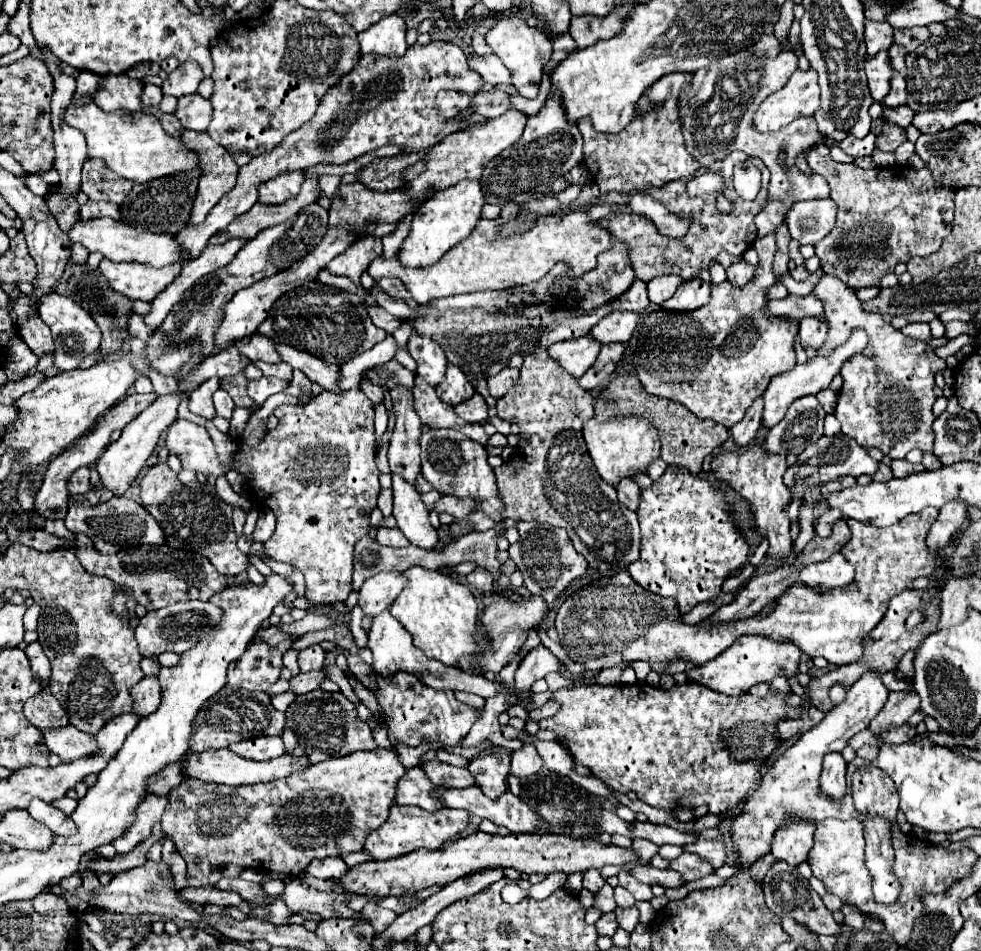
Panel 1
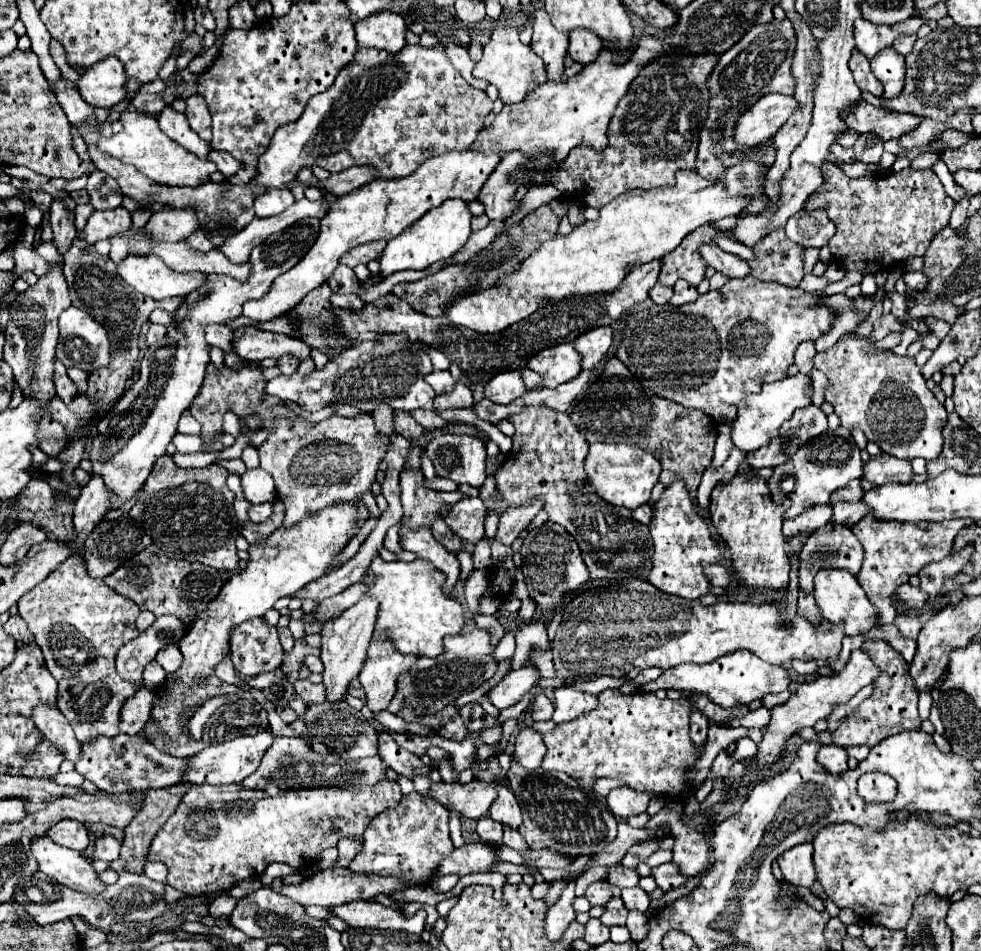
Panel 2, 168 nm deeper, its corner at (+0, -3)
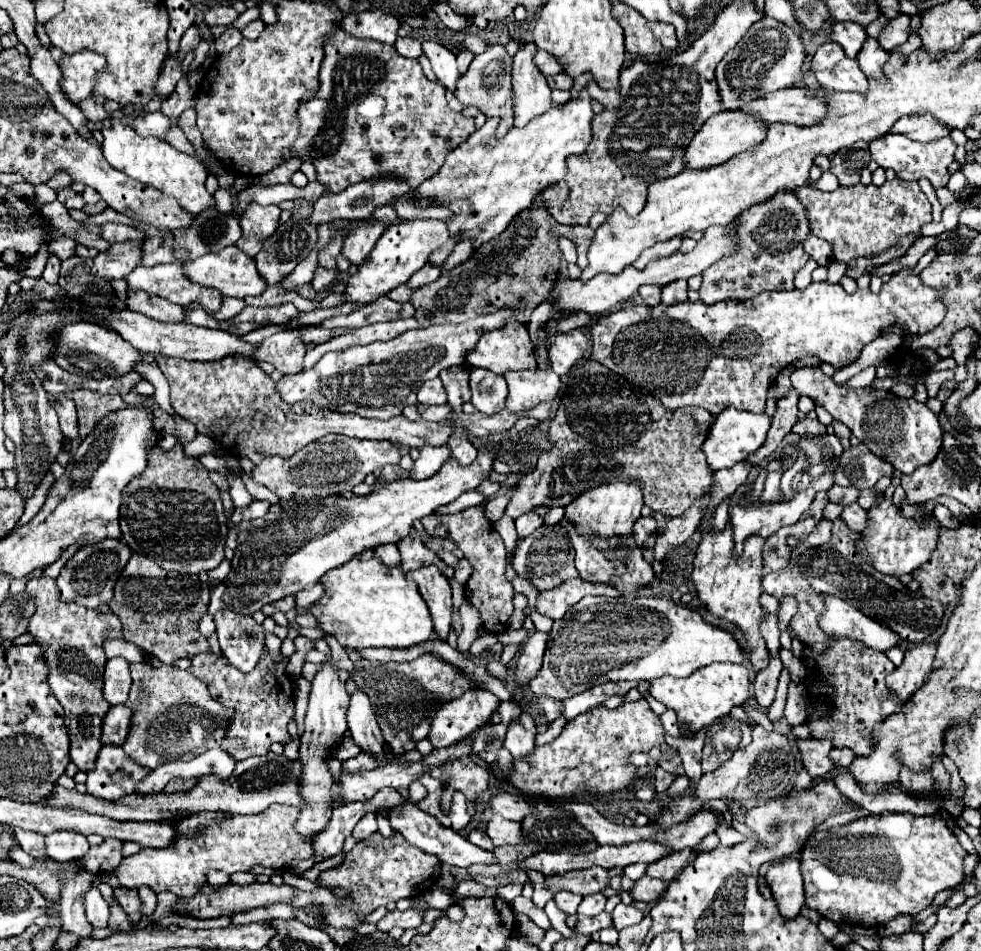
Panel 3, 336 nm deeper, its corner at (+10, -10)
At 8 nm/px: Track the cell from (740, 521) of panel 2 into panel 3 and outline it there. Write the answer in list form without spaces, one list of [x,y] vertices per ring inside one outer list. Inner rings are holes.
[[[727,521],[725,529],[721,531],[713,531],[713,529],[701,529],[701,541],[697,547],[697,555],[693,561],[693,583],[695,583],[695,591],[697,597],[705,603],[705,607],[719,615],[725,617],[733,623],[737,623],[741,627],[741,631],[747,635],[751,651],[749,651],[749,659],[755,667],[755,671],[767,667],[769,663],[769,651],[765,645],[765,639],[761,637],[761,621],[765,619],[765,609],[759,603],[759,597],[763,593],[761,589],[761,575],[763,575],[763,545],[765,539],[761,539],[759,535],[751,535],[745,541],[745,549],[741,553],[741,557],[733,555],[733,529],[731,523]]]

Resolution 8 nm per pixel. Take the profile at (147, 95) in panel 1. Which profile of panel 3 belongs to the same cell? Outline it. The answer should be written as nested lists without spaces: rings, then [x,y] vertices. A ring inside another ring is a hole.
[[[171,55],[165,63],[163,63],[163,71],[159,75],[159,81],[155,85],[155,97],[167,97],[173,93],[177,81],[181,79],[181,67],[177,65],[177,55]]]

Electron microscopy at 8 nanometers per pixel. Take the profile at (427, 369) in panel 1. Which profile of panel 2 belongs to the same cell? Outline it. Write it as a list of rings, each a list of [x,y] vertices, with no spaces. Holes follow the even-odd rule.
[[[433,370],[431,374],[425,376],[425,380],[431,384],[431,388],[435,390],[435,394],[447,394],[457,386],[457,378],[451,376],[451,372],[437,372]]]

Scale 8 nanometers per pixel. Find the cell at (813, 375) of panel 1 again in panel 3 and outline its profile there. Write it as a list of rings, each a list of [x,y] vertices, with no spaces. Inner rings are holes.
[[[727,407],[725,411],[721,411],[703,443],[703,451],[707,455],[709,467],[717,471],[723,467],[731,467],[735,461],[747,459],[747,455],[751,455],[765,443],[769,427],[771,427],[771,415],[767,415],[765,411],[751,413],[751,411],[739,411],[735,407]]]

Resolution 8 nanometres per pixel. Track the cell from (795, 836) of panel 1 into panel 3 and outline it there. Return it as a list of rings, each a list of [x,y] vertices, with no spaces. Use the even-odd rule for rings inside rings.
[[[785,857],[777,865],[771,865],[765,875],[771,893],[779,905],[779,911],[785,919],[793,919],[805,905],[803,879],[799,871],[799,859]]]

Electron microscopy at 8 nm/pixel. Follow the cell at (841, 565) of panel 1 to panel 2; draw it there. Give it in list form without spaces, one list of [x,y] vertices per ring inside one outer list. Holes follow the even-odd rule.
[[[821,570],[819,576],[815,576],[813,596],[815,596],[825,620],[829,620],[831,624],[845,622],[845,634],[847,636],[867,634],[871,628],[879,626],[879,622],[877,622],[879,610],[869,602],[867,594],[863,592],[857,578],[851,576],[847,570]]]

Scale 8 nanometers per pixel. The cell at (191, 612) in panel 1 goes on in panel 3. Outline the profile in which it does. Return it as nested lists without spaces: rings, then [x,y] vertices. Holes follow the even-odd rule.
[[[123,657],[107,659],[105,675],[103,675],[103,697],[111,705],[125,703],[129,689],[131,689],[131,675],[129,675],[129,661]]]

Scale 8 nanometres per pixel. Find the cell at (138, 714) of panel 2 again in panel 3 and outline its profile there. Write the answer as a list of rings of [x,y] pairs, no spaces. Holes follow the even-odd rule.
[[[113,705],[103,721],[103,743],[123,745],[131,729],[131,711],[125,705]]]

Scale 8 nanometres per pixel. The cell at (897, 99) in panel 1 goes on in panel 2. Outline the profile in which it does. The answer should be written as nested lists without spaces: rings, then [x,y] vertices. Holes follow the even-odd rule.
[[[885,48],[871,60],[873,74],[881,80],[885,88],[885,98],[895,98],[903,90],[905,80],[905,58],[895,52],[895,48]]]

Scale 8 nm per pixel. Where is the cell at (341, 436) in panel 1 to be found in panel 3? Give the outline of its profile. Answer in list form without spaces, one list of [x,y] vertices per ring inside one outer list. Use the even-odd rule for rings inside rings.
[[[327,435],[309,447],[297,451],[289,459],[271,455],[257,463],[251,471],[251,479],[259,485],[271,489],[279,499],[285,501],[305,501],[305,499],[325,499],[329,495],[339,495],[341,491],[351,491],[355,485],[385,463],[399,463],[401,451],[389,441],[369,441],[347,435]]]

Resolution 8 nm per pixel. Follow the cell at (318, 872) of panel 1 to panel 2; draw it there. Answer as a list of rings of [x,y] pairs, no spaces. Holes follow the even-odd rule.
[[[361,836],[343,838],[337,846],[339,846],[339,862],[337,862],[337,866],[347,866],[353,860],[353,856],[357,856],[361,852],[363,838]]]

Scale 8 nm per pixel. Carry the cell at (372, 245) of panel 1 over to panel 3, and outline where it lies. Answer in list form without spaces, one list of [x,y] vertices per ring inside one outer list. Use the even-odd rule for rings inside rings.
[[[377,223],[357,227],[357,231],[351,233],[343,241],[341,255],[347,257],[349,263],[353,263],[353,265],[361,265],[369,257],[369,253],[373,251],[373,247],[375,247],[375,243],[377,243],[377,239],[381,237],[383,231],[385,231],[385,227],[377,225]]]

